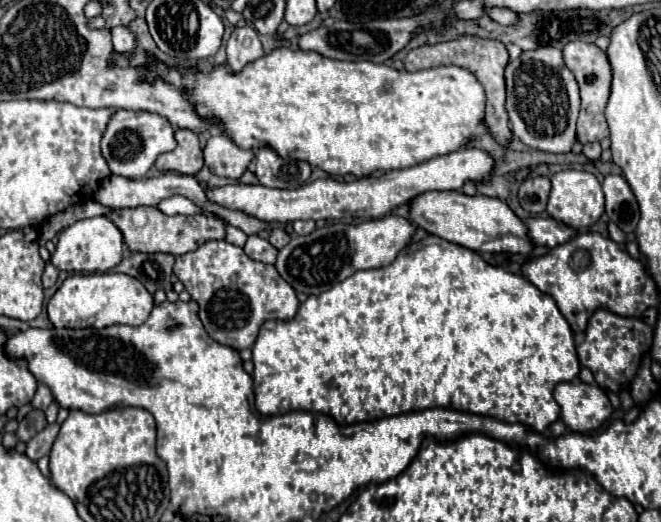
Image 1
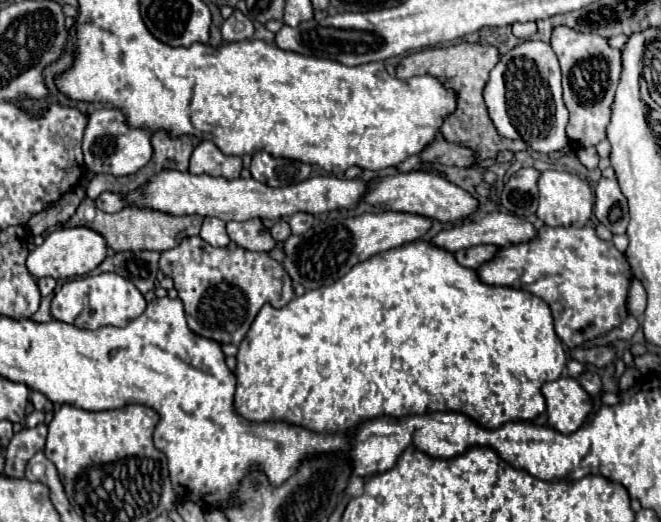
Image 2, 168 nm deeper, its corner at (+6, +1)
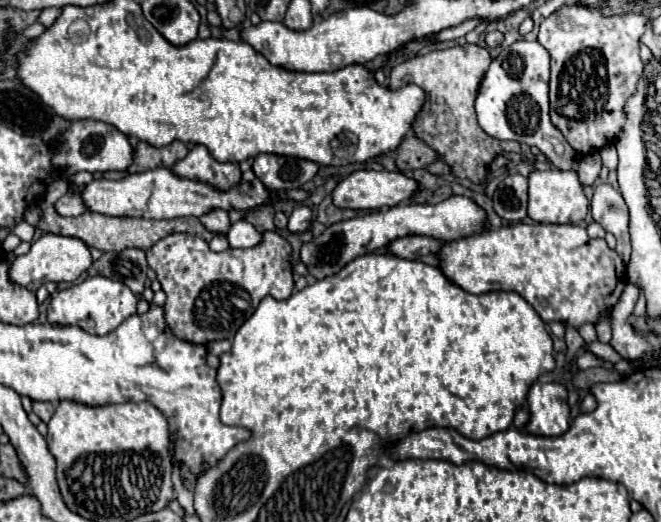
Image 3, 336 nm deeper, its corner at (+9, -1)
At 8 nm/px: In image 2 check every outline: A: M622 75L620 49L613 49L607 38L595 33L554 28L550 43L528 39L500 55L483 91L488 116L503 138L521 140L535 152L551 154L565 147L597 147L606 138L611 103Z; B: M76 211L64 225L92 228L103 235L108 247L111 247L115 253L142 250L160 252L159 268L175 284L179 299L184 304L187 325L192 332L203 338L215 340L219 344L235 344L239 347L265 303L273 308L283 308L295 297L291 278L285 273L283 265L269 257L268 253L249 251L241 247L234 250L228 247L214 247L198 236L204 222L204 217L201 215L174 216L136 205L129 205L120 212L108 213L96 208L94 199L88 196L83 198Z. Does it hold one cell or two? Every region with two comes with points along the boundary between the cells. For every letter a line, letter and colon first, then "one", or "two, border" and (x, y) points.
A: two, border (550, 43), (561, 72), (562, 99), (568, 111), (565, 134), (571, 145)
B: two, border (197, 236), (187, 236), (175, 247), (160, 253)

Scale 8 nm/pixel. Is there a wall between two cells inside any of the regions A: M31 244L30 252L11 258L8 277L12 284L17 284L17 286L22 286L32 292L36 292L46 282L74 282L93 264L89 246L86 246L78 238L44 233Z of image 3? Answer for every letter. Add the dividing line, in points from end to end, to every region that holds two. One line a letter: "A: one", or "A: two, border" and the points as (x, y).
A: one

